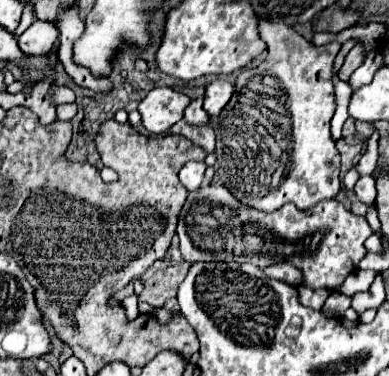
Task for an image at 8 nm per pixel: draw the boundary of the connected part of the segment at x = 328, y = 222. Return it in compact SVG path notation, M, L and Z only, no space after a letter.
M210 183L200 187L198 191L192 191L180 211L178 217L178 229L180 237L180 253L188 263L198 263L198 261L236 261L236 263L252 263L258 265L260 269L272 265L272 263L292 263L302 271L302 285L310 289L328 289L328 291L338 291L344 279L358 267L358 263L364 259L368 253L364 247L364 241L368 235L372 235L372 229L368 221L360 215L354 215L348 211L340 201L336 199L326 199L320 201L314 209L300 211L296 205L286 203L274 213L262 213L256 211L248 205L242 205L232 197L232 193L218 183Z

